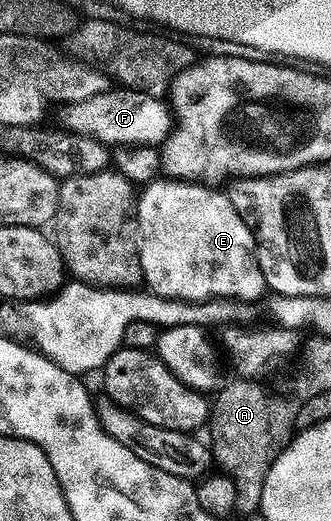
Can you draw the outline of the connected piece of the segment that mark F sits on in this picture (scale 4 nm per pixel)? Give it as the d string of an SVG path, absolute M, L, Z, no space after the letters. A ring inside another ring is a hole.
M113 86L79 104L64 109L64 127L74 132L83 132L104 141L110 146L126 144L160 145L171 131L171 112L164 99L140 92L138 88ZM170 116L170 120L169 120Z

